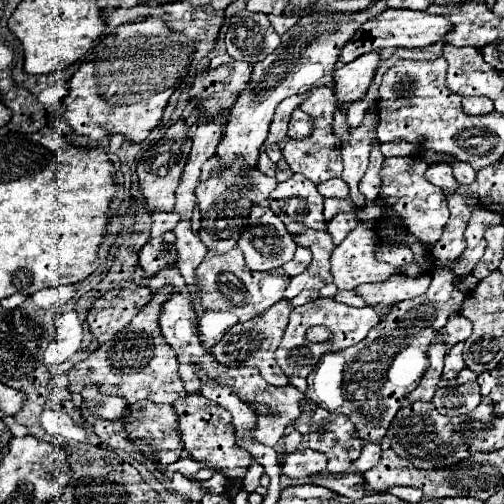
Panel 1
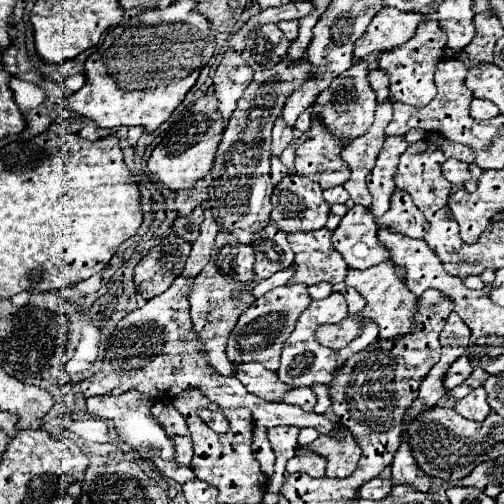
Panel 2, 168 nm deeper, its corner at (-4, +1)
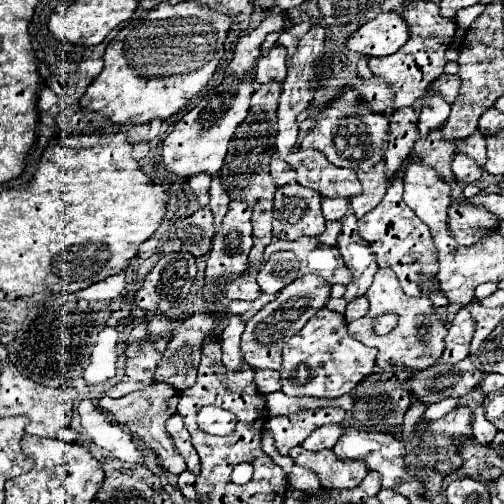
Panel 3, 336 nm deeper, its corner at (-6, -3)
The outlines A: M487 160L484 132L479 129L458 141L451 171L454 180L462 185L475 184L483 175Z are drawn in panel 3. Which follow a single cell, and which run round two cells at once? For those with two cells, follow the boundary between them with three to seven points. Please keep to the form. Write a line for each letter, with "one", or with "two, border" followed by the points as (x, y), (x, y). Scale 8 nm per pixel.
A: two, border (455, 154), (466, 154), (483, 169)

